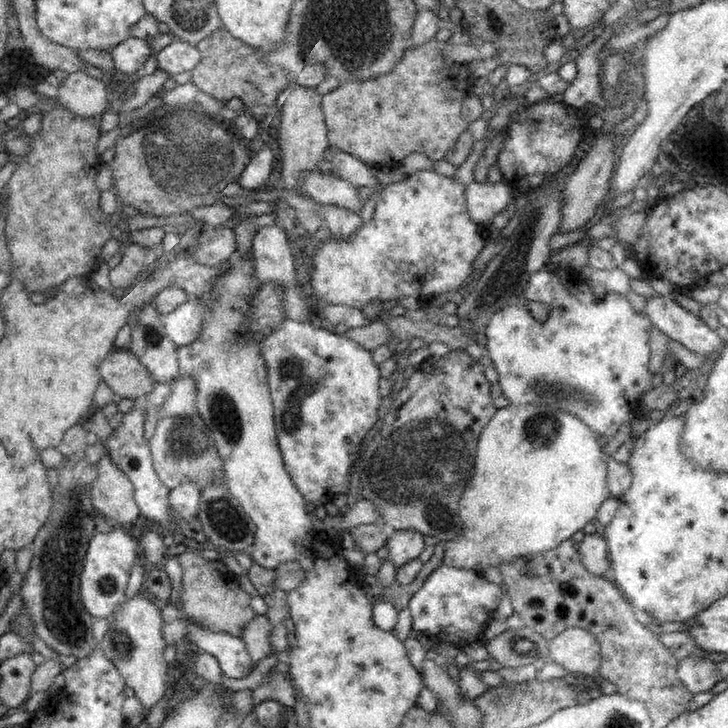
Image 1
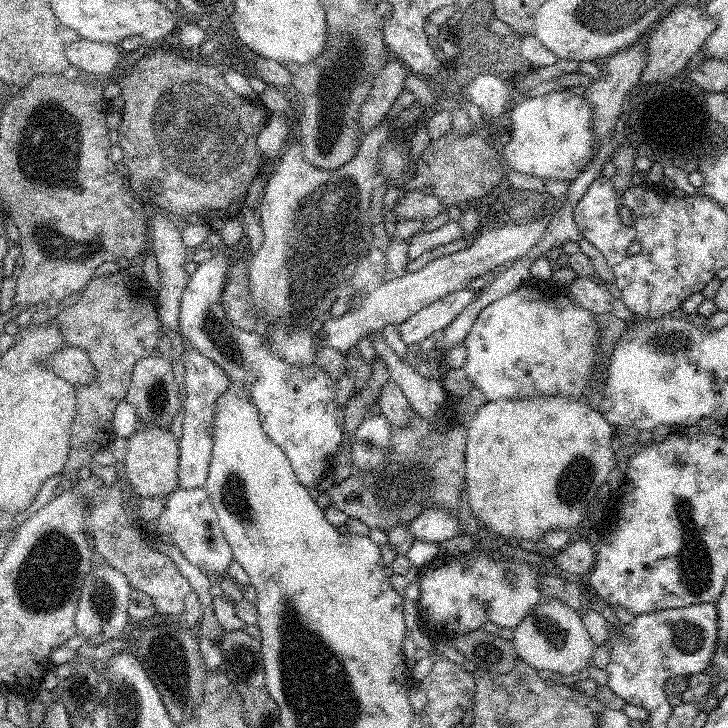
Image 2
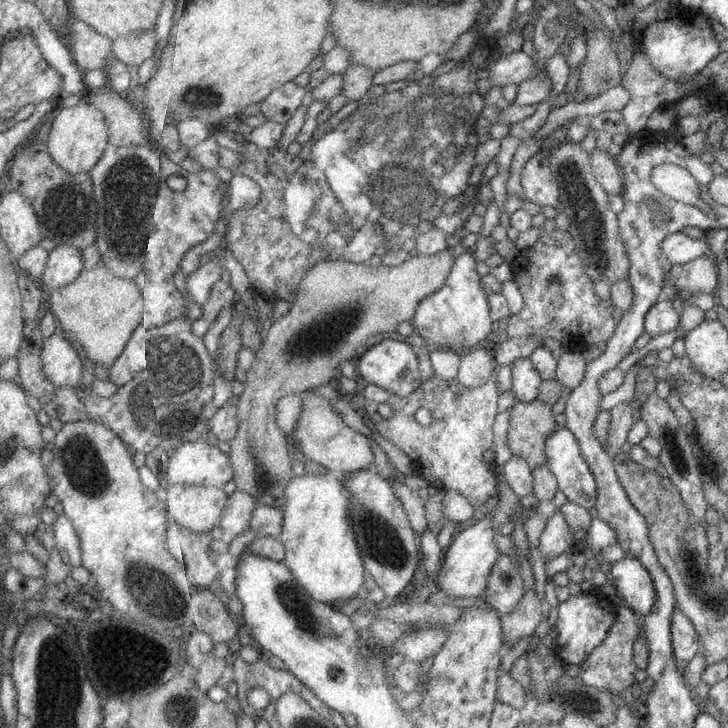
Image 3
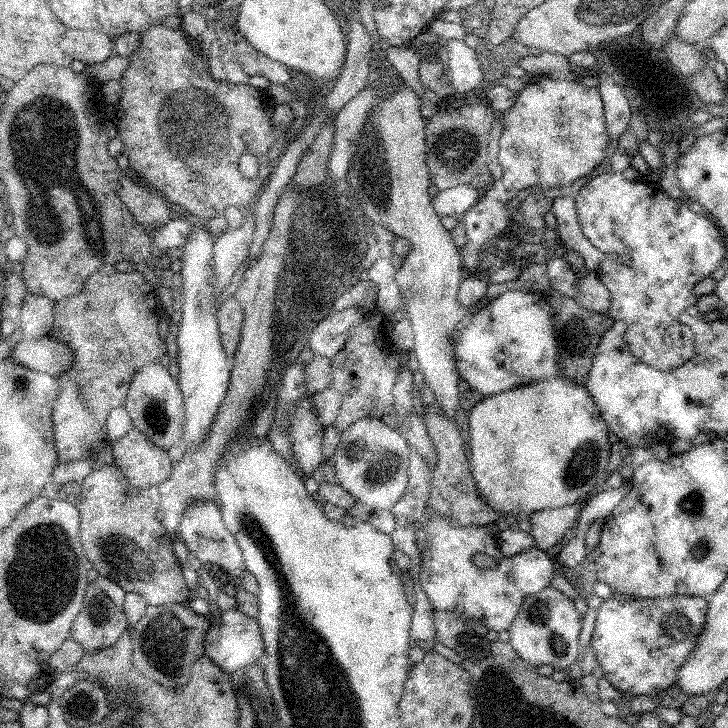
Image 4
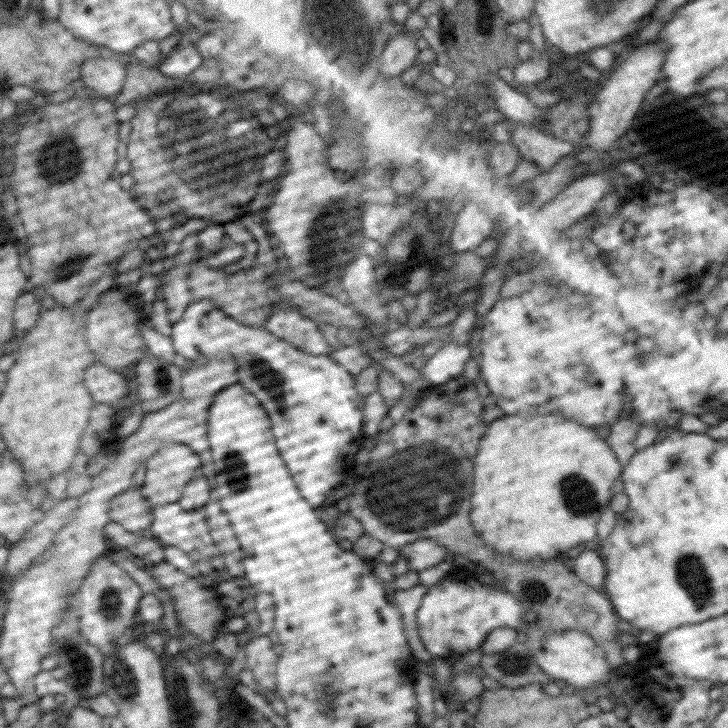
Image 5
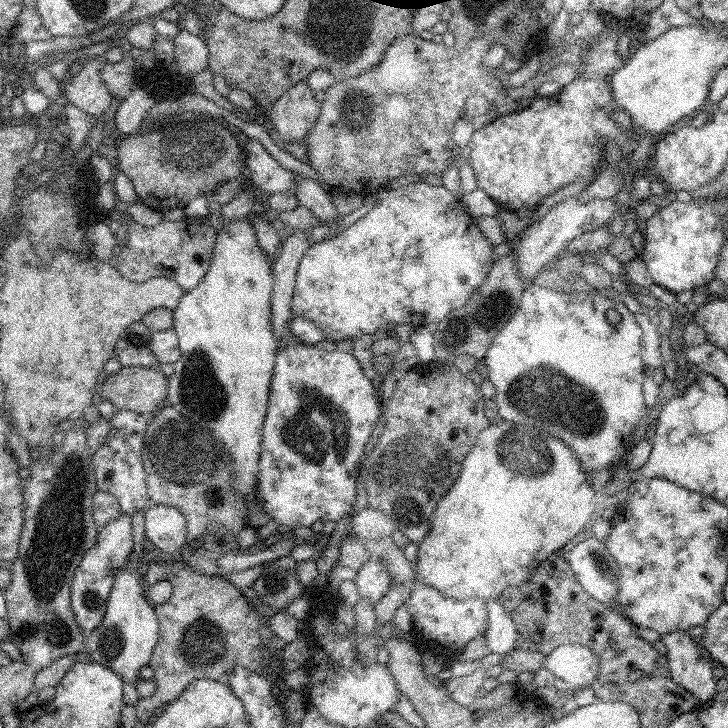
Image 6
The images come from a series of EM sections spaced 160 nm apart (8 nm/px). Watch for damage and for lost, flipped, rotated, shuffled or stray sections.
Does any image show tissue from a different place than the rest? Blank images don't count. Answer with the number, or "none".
3

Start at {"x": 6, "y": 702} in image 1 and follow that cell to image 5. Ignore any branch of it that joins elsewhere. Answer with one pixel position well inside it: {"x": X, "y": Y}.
{"x": 38, "y": 602}

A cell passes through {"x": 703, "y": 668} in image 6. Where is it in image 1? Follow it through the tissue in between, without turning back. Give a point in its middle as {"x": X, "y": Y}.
{"x": 699, "y": 675}

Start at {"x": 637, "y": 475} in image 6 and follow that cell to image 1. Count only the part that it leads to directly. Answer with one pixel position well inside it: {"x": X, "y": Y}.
{"x": 712, "y": 436}

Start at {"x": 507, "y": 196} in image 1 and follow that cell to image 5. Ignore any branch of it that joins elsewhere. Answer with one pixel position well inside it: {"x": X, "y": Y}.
{"x": 471, "y": 228}

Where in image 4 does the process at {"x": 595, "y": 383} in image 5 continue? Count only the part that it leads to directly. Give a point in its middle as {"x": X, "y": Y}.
{"x": 514, "y": 342}

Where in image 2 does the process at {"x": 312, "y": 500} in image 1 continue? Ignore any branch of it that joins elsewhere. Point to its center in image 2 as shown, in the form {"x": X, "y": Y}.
{"x": 300, "y": 408}

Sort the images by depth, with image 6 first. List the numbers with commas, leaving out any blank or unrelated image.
6, 1, 5, 2, 4

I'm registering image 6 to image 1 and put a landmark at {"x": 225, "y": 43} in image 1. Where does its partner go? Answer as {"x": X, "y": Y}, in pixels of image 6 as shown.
{"x": 234, "y": 31}

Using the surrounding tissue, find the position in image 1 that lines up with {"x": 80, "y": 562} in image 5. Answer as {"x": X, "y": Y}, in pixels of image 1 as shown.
{"x": 80, "y": 543}

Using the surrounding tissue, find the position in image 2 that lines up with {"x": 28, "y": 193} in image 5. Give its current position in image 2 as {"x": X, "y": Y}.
{"x": 19, "y": 186}

